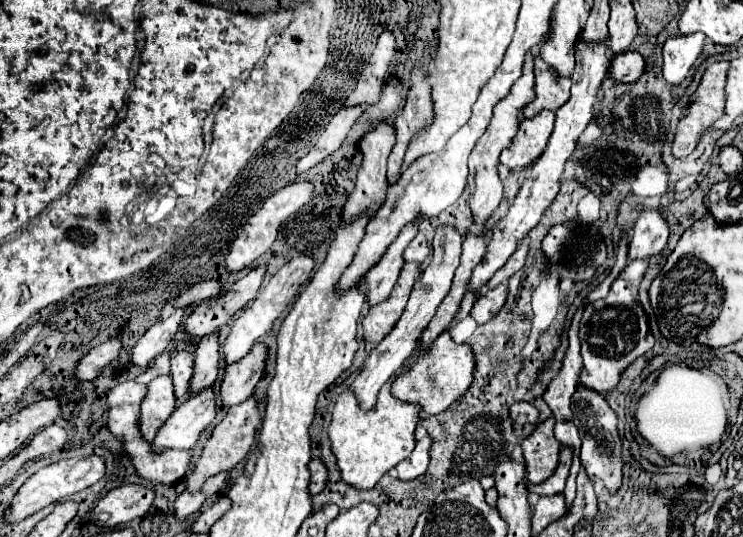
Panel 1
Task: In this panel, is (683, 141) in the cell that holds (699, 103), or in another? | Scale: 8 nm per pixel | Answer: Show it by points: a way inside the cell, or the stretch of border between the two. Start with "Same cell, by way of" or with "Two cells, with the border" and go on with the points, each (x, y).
Same cell, by way of (696, 122)

